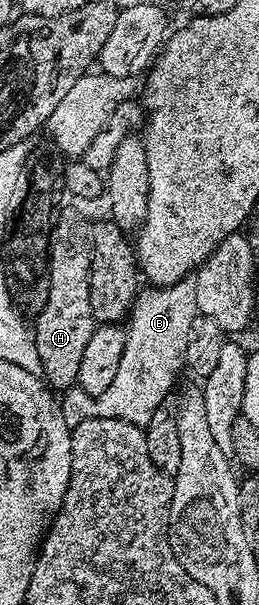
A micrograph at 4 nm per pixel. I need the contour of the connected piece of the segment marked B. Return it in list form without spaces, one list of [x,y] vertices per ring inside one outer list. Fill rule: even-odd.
[[[189,277],[179,283],[171,283],[163,289],[148,289],[137,298],[126,323],[122,361],[118,361],[118,373],[106,389],[106,393],[94,396],[77,390],[69,399],[59,400],[62,417],[66,417],[69,429],[82,425],[82,421],[110,417],[118,421],[130,421],[139,427],[147,427],[154,409],[164,407],[164,398],[176,383],[176,374],[185,366],[184,340],[190,333],[190,325],[198,314],[196,310],[196,281]]]

